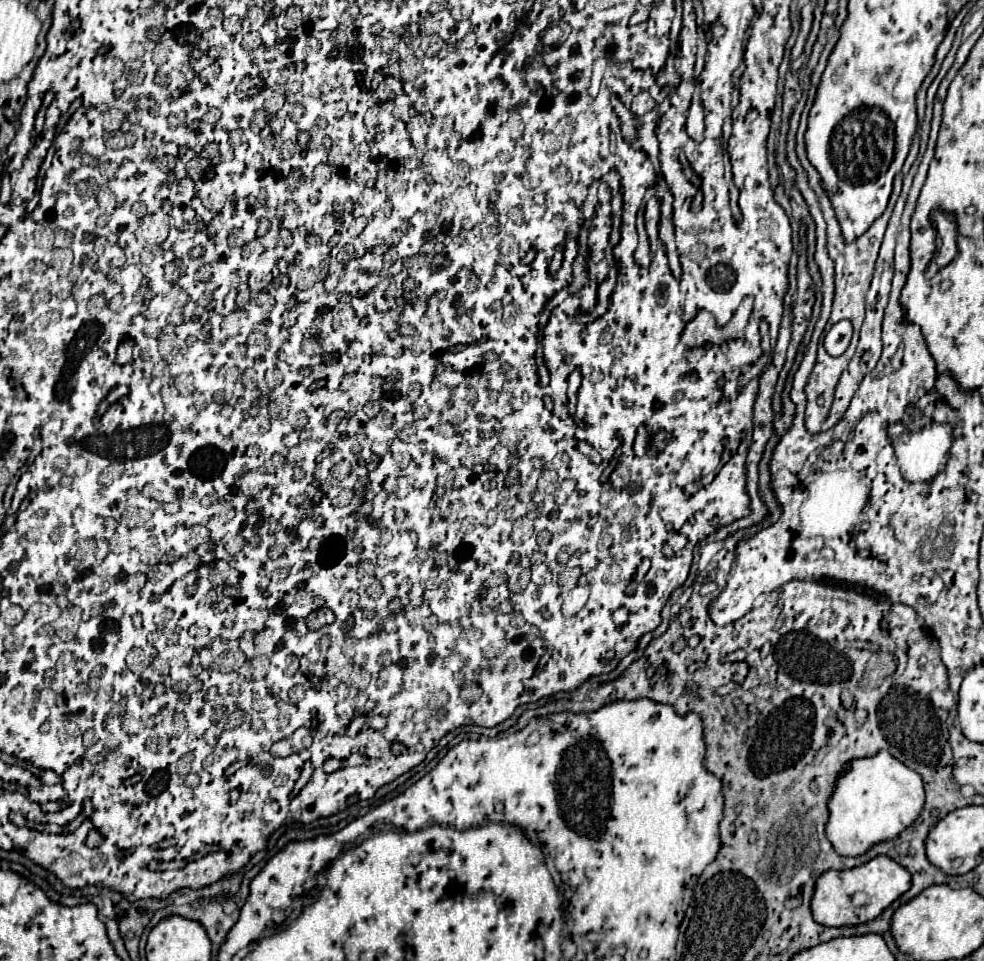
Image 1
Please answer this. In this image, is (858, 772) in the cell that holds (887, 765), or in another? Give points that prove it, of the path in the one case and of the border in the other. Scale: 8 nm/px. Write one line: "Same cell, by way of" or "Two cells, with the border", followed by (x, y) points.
Same cell, by way of (873, 770)

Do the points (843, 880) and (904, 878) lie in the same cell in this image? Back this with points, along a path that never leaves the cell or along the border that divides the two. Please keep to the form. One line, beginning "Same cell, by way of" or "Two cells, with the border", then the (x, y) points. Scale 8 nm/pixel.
Same cell, by way of (871, 889)

